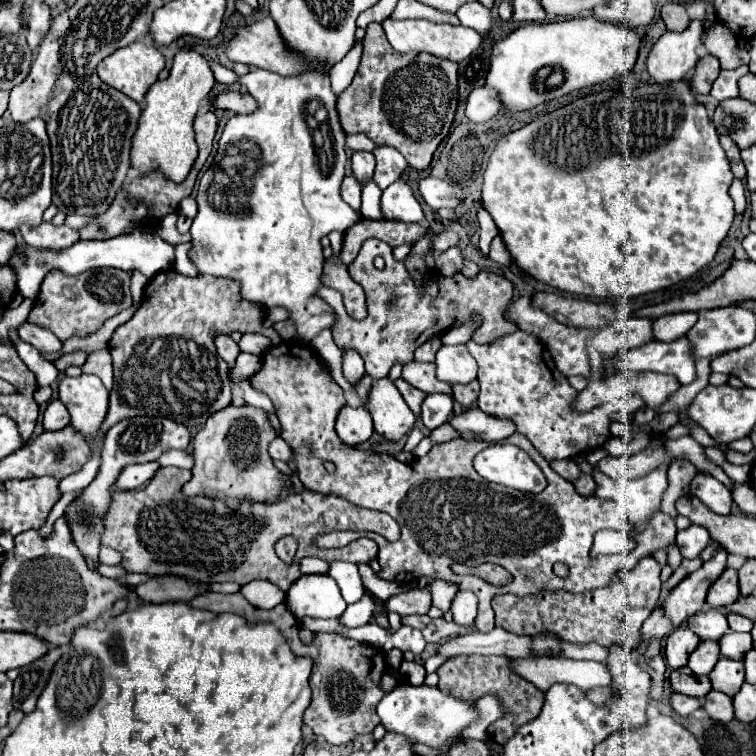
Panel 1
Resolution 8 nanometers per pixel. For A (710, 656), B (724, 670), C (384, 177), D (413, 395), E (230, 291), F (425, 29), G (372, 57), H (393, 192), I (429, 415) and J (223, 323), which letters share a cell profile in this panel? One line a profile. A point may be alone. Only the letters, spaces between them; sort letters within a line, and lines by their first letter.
A
B
C
D
E J
F
G
H
I

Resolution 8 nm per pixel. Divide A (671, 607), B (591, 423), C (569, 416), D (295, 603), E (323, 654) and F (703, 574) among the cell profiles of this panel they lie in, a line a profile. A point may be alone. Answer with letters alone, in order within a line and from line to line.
A F
B C
D
E

